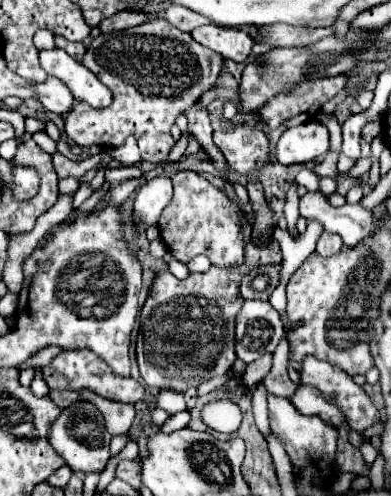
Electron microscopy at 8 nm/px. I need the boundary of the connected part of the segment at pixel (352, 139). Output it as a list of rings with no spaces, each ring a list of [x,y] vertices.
[[[357,113],[351,115],[345,125],[343,125],[343,153],[351,159],[357,161],[361,157],[361,149],[359,149],[359,135],[363,125],[367,123],[367,115],[365,113]]]

